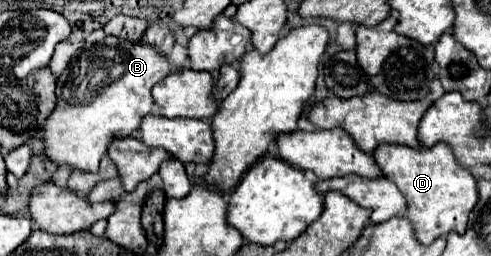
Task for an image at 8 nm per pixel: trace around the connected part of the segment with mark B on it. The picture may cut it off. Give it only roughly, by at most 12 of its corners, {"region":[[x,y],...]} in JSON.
{"region":[[106,37],[72,57],[42,127],[46,157],[96,173],[174,69]]}

